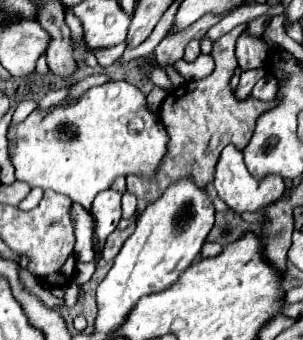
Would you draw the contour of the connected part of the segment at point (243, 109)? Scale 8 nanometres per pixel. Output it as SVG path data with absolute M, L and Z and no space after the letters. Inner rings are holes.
M236 26L214 42L212 56L216 60L216 68L208 78L200 82L186 82L178 90L172 90L168 94L168 100L164 100L160 108L160 118L170 134L168 154L164 158L164 164L154 180L146 180L138 176L126 178L128 192L134 194L138 200L136 220L140 218L140 214L144 212L148 204L156 202L162 196L162 192L168 186L176 184L180 178L192 178L196 186L206 190L214 182L214 166L218 162L220 152L228 144L234 144L236 148L244 148L248 140L252 138L256 118L274 106L274 102L260 102L256 98L238 100L234 90L230 88L230 78L234 76L234 70L238 68L238 62L234 56L234 44L242 28L244 26Z

